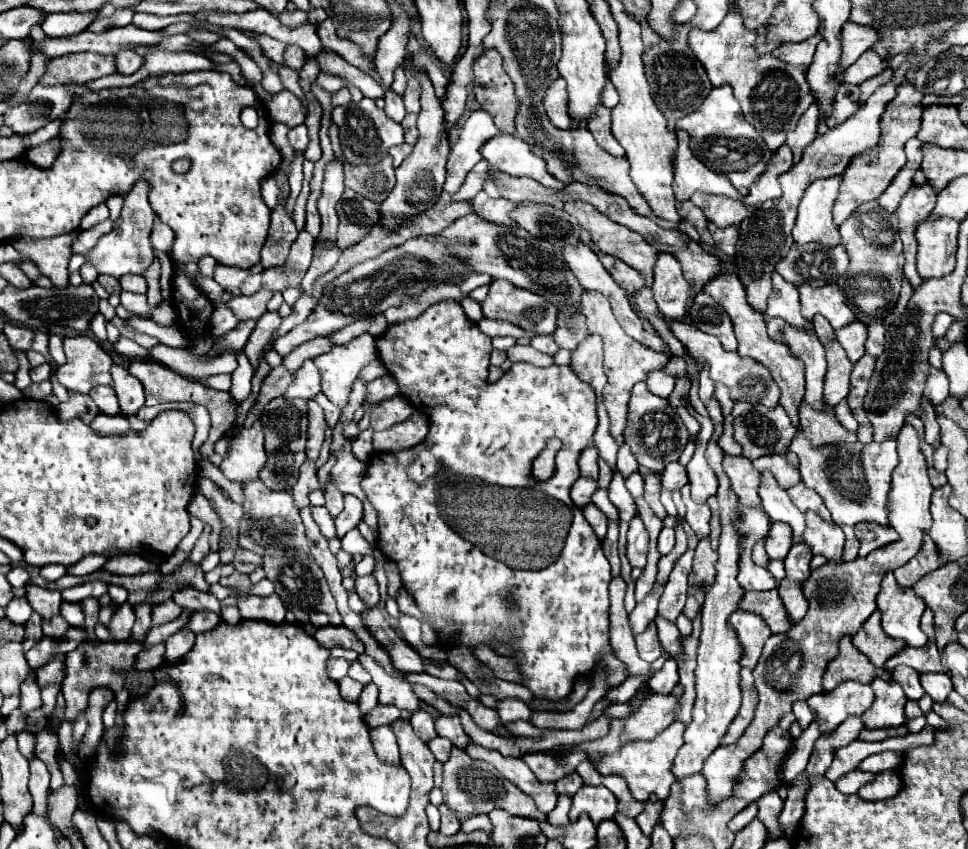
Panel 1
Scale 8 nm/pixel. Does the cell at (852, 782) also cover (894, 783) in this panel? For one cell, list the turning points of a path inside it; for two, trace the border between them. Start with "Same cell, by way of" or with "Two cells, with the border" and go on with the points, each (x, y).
Two cells, with the border (857, 794), (858, 790), (860, 790), (862, 786), (866, 786), (866, 784), (870, 784), (870, 782), (873, 782), (876, 779), (876, 775)

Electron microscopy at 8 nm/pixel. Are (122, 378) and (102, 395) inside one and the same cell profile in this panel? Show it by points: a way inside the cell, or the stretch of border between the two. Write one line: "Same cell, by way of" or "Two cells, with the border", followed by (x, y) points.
Two cells, with the border (113, 387), (114, 392), (117, 394), (117, 399), (119, 402), (121, 413)

